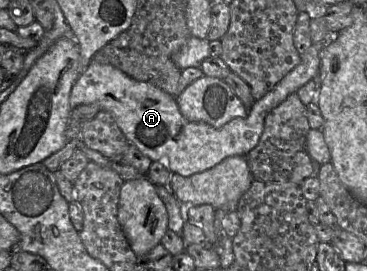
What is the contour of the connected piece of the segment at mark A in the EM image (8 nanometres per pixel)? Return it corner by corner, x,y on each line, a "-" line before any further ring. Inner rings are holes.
334,34
313,44
300,63
263,98
249,108
246,118
234,118
221,128
203,122
192,122
182,114
176,98
148,82
135,80
121,70
94,59
75,81
70,94
71,110
84,104
98,104
109,112
130,144
135,145
152,161
162,163
170,172
182,176
204,172
231,156
246,156
255,148
264,130
268,113
289,95
319,74
320,51
334,39

